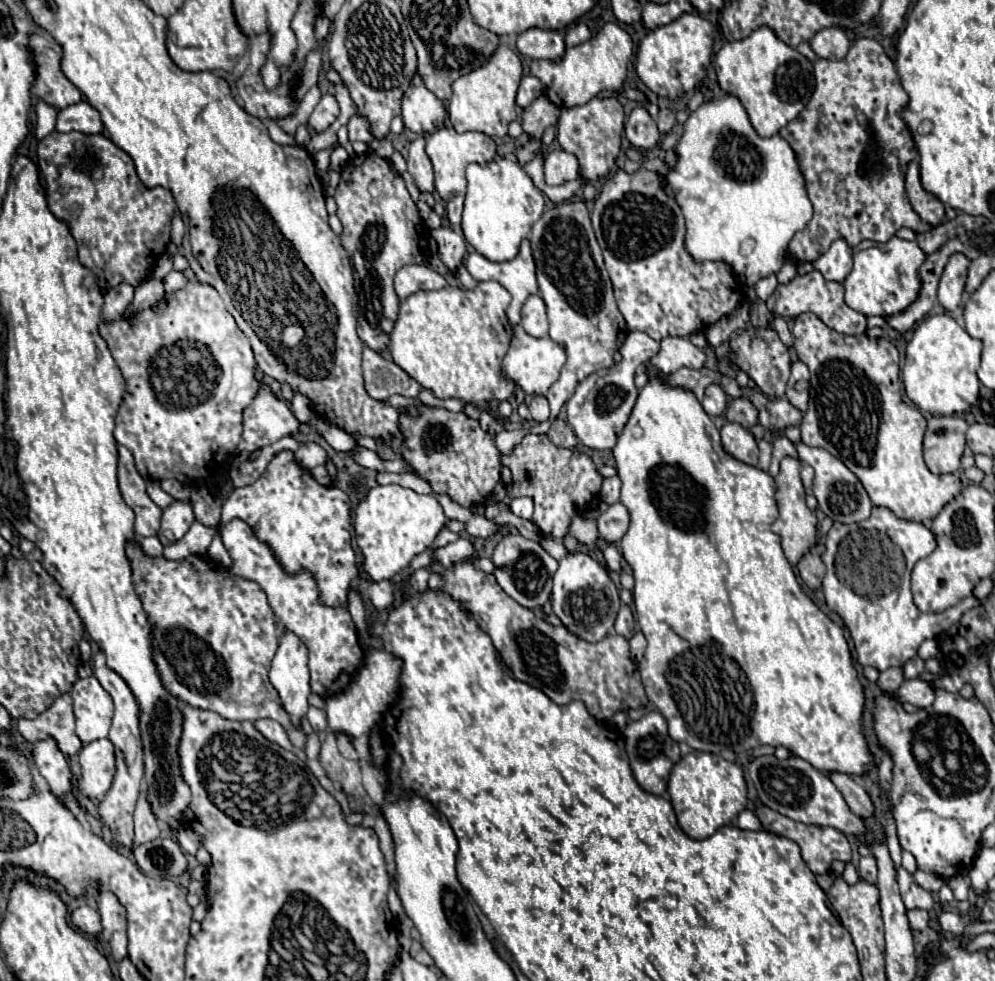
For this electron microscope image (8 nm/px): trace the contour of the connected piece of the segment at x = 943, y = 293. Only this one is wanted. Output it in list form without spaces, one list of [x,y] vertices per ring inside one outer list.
[[[955,253],[949,257],[949,263],[945,265],[945,271],[939,281],[939,303],[947,311],[957,309],[963,301],[967,269],[969,269],[969,259],[963,253]]]

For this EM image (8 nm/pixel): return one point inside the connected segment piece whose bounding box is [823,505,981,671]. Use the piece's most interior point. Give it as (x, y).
(887, 628)

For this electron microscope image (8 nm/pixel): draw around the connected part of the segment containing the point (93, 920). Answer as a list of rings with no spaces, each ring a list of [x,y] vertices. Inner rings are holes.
[[[87,905],[83,907],[77,907],[75,911],[69,913],[69,921],[73,927],[77,927],[79,931],[83,933],[89,933],[89,935],[97,935],[101,933],[101,919],[99,919],[99,913]]]

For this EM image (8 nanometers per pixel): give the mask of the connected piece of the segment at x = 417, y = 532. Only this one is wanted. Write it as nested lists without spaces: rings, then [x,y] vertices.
[[[377,485],[355,509],[355,537],[363,553],[363,571],[373,581],[391,579],[409,561],[429,549],[447,517],[433,495],[419,495],[401,485]]]

